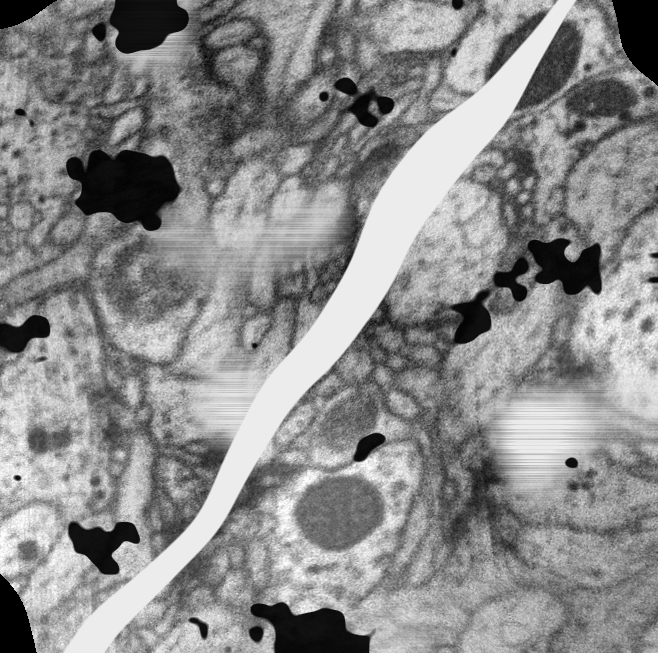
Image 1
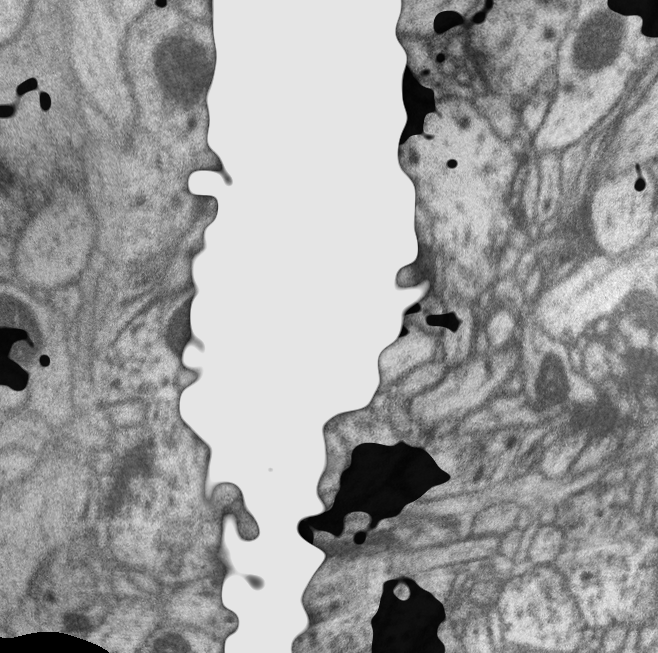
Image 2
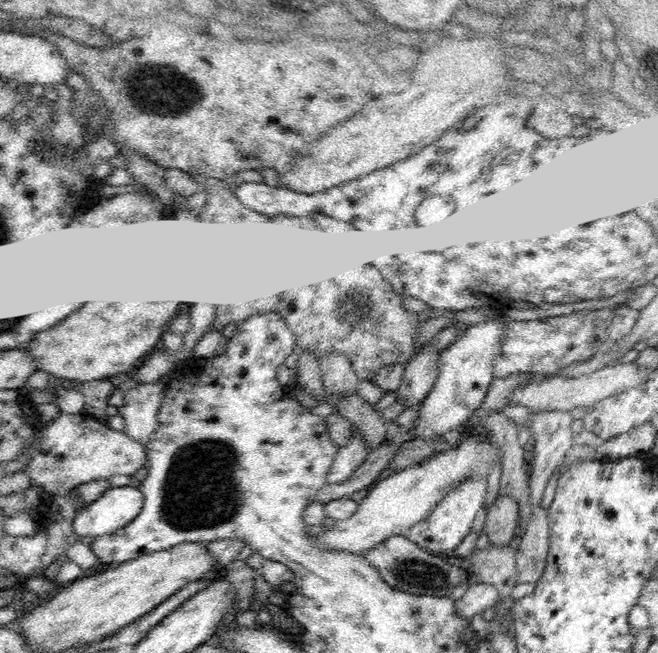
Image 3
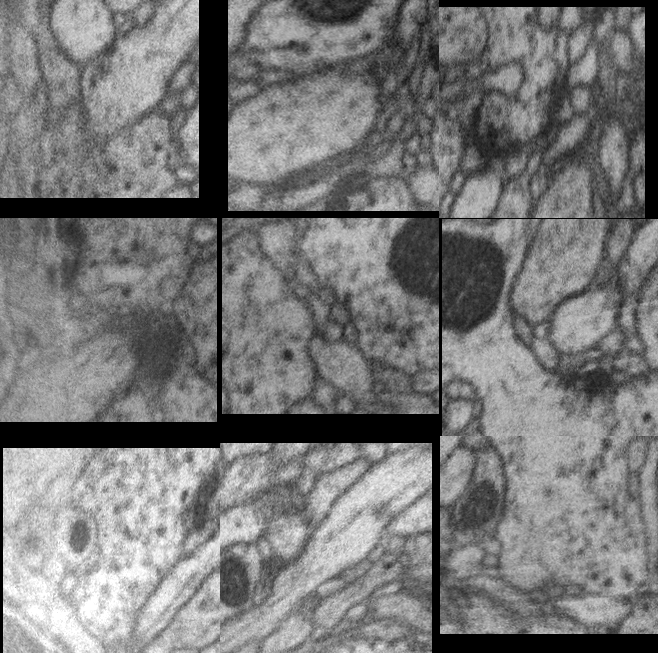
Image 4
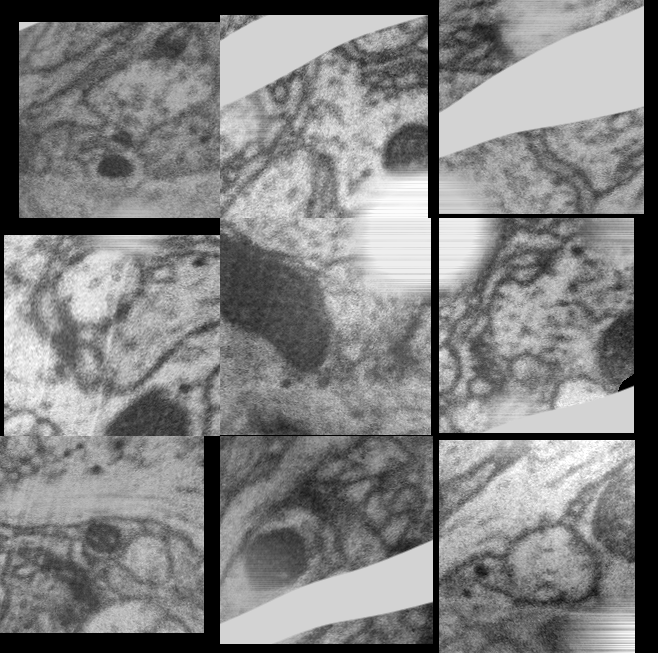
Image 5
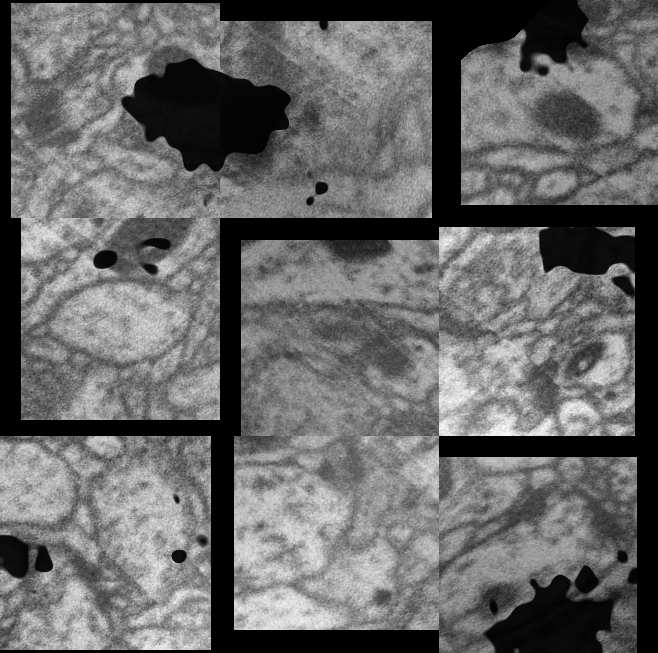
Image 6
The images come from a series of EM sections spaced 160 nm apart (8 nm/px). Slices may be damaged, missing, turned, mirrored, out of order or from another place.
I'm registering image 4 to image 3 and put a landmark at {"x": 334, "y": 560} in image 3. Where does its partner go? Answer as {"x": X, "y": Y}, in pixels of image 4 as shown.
{"x": 512, "y": 413}

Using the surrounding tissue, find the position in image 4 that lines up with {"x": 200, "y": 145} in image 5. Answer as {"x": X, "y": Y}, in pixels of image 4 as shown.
{"x": 114, "y": 462}

